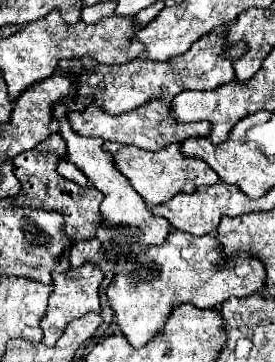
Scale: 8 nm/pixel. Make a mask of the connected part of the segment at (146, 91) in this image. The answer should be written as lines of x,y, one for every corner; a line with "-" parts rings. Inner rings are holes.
225,25
215,27
215,33
197,39
187,53
173,57
171,61
165,63
145,61
143,57
137,57
123,65
103,65
91,57
85,57
81,65
61,65
61,67
69,73
75,85
75,93
79,97
91,97
91,101
97,103
109,115
121,115
131,109
137,109
139,105
155,97
165,97
173,101
173,97
185,89
207,91
233,81
235,79
233,63
235,59
243,57
243,53
247,53
247,43
229,43

